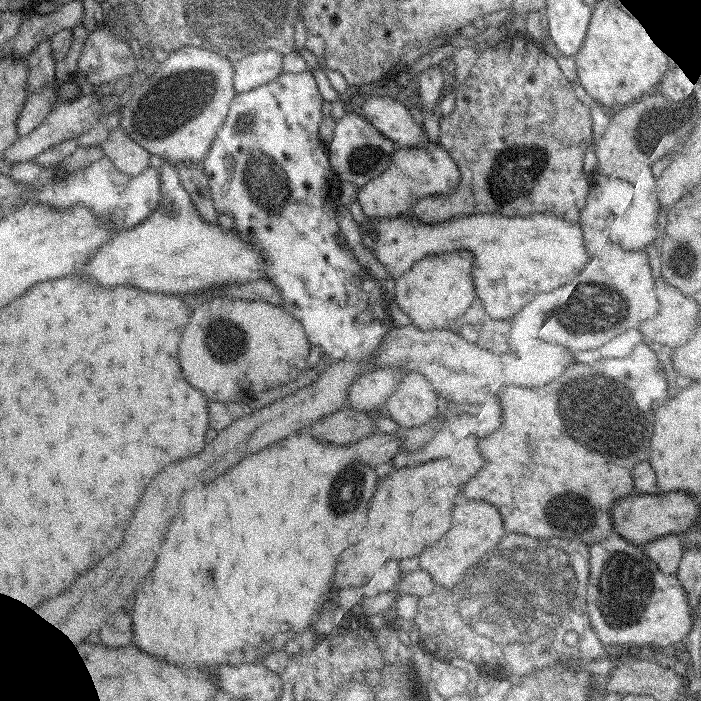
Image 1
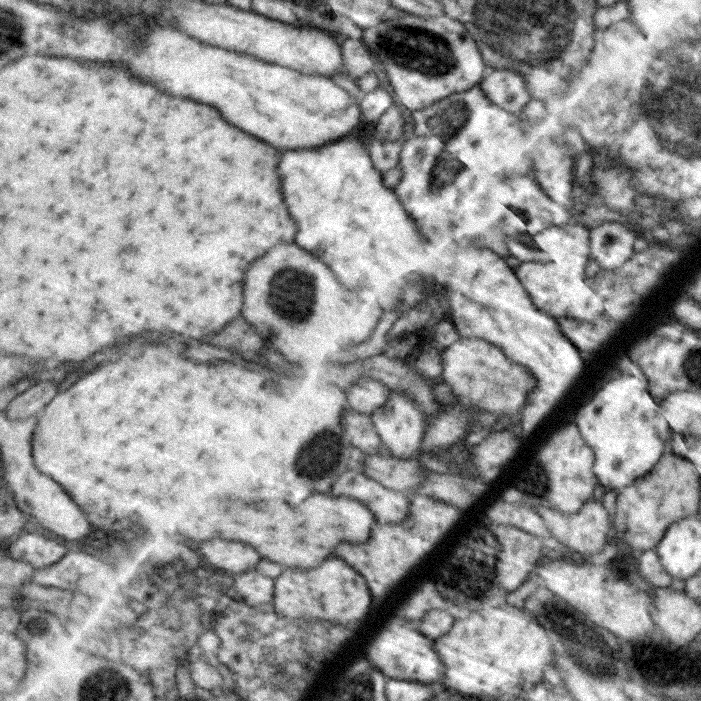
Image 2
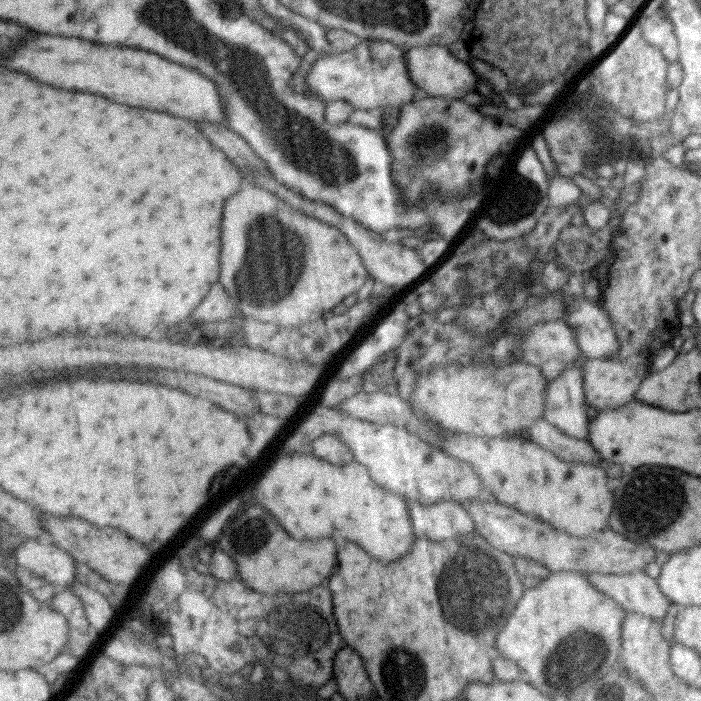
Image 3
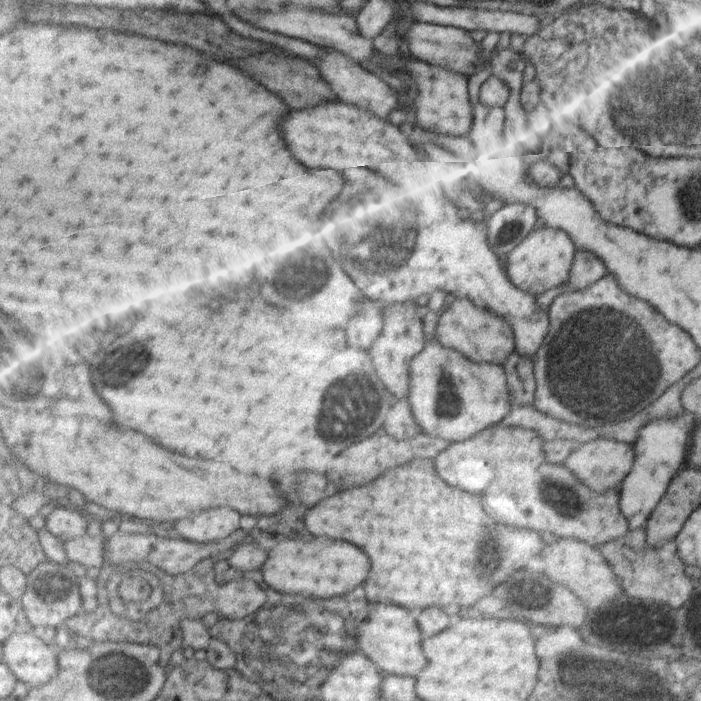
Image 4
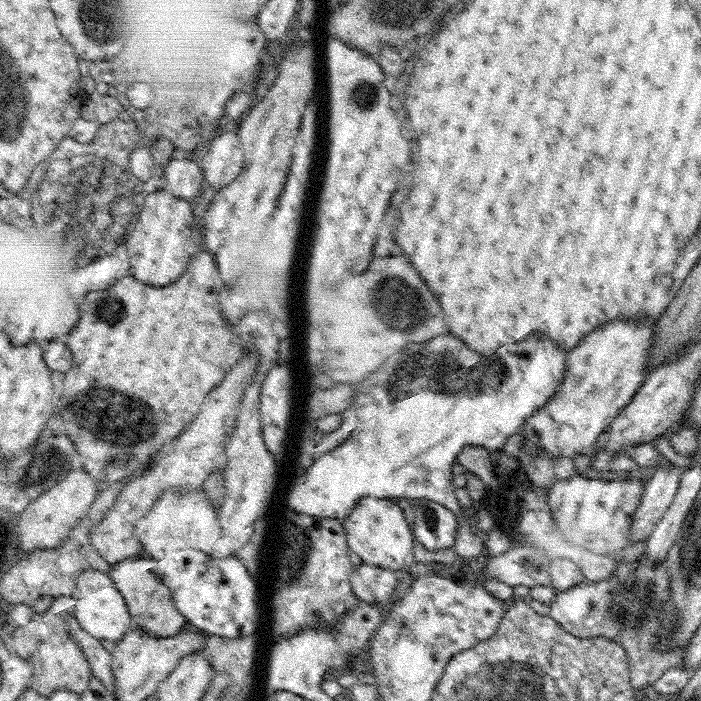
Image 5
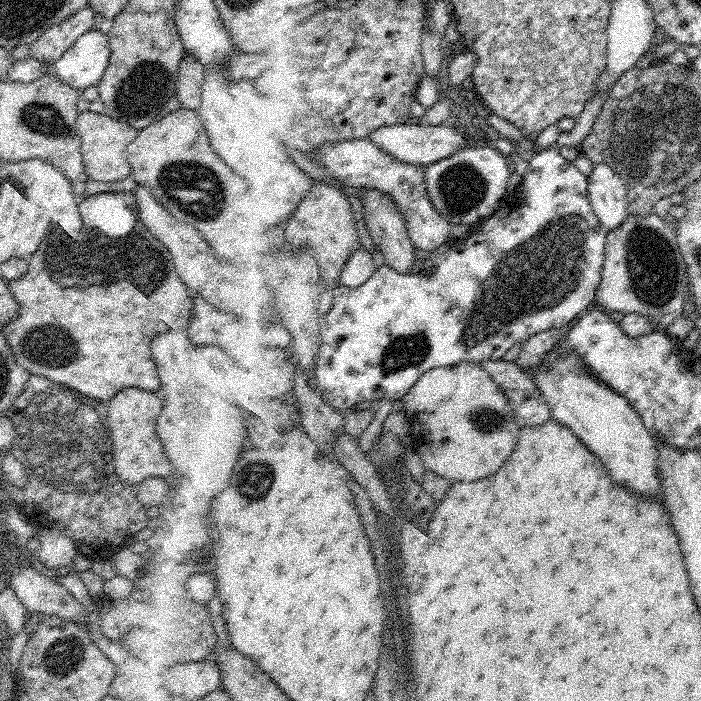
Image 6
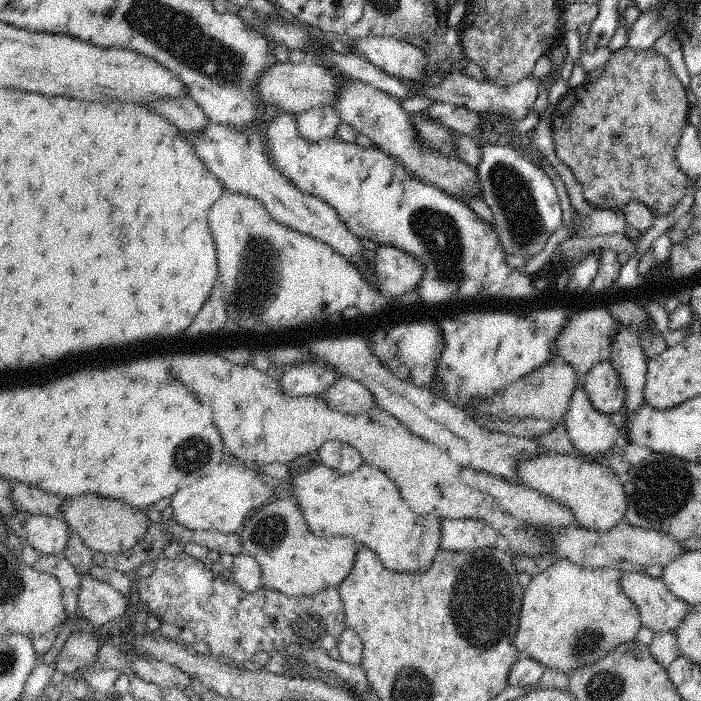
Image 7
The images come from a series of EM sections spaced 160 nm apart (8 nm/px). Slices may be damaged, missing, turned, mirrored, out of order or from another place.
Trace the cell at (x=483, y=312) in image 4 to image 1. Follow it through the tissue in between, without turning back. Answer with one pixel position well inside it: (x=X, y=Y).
(x=434, y=293)

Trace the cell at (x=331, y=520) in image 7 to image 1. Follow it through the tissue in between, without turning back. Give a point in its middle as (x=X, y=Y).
(x=404, y=516)

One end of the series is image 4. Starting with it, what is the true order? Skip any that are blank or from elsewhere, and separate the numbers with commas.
4, 5, 2, 1, 6, 3, 7

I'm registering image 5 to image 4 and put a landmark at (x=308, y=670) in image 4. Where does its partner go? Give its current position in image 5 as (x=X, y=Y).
(x=51, y=207)

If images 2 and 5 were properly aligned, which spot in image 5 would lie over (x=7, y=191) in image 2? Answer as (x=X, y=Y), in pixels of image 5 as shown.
(x=596, y=70)

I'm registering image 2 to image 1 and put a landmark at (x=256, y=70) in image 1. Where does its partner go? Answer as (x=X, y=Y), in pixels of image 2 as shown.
(x=487, y=84)

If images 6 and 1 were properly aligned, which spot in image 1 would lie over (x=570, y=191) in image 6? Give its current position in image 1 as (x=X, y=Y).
(x=273, y=94)

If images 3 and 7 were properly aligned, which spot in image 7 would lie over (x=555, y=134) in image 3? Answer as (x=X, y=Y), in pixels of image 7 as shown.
(x=573, y=166)

